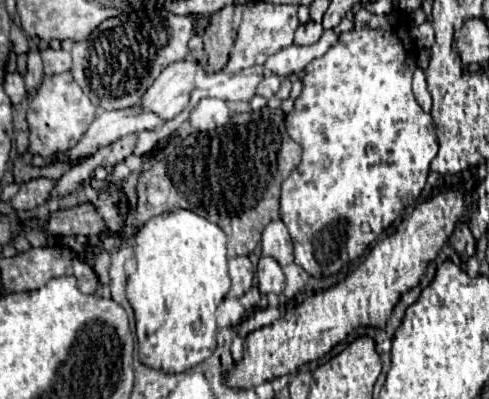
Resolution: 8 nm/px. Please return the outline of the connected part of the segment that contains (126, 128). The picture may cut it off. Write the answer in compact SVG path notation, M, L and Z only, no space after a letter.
M139 106L103 112L101 116L97 116L93 120L93 124L85 132L83 140L79 140L79 144L75 148L71 148L71 152L65 152L63 156L57 156L57 160L59 162L67 162L67 160L77 162L79 158L91 156L101 146L113 144L127 134L139 134L143 130L155 130L155 128L163 126L165 122L167 122L165 118L157 116L155 112L143 110Z

